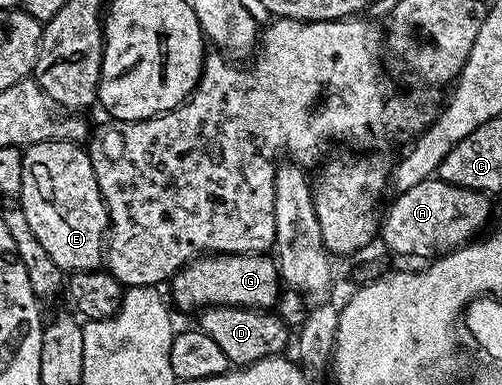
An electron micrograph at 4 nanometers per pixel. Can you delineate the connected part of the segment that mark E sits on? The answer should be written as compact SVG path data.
M45 139L23 151L21 193L17 197L25 218L45 253L64 273L98 271L105 263L105 240L109 230L107 206L101 197L91 156L78 142Z

